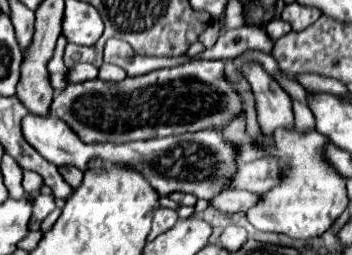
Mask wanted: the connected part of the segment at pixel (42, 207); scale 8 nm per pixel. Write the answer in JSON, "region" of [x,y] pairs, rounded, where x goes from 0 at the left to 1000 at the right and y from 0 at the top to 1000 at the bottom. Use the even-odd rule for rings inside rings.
{"region":[[[105,761],[94,776],[94,855],[88,855],[88,902],[111,902],[116,863],[156,816],[156,769],[145,761]]]}

